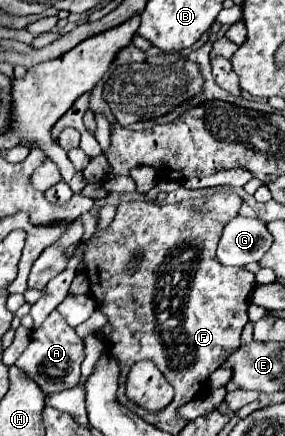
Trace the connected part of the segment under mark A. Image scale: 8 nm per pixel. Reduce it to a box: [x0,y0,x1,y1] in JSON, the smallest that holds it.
[16,309,84,393]

